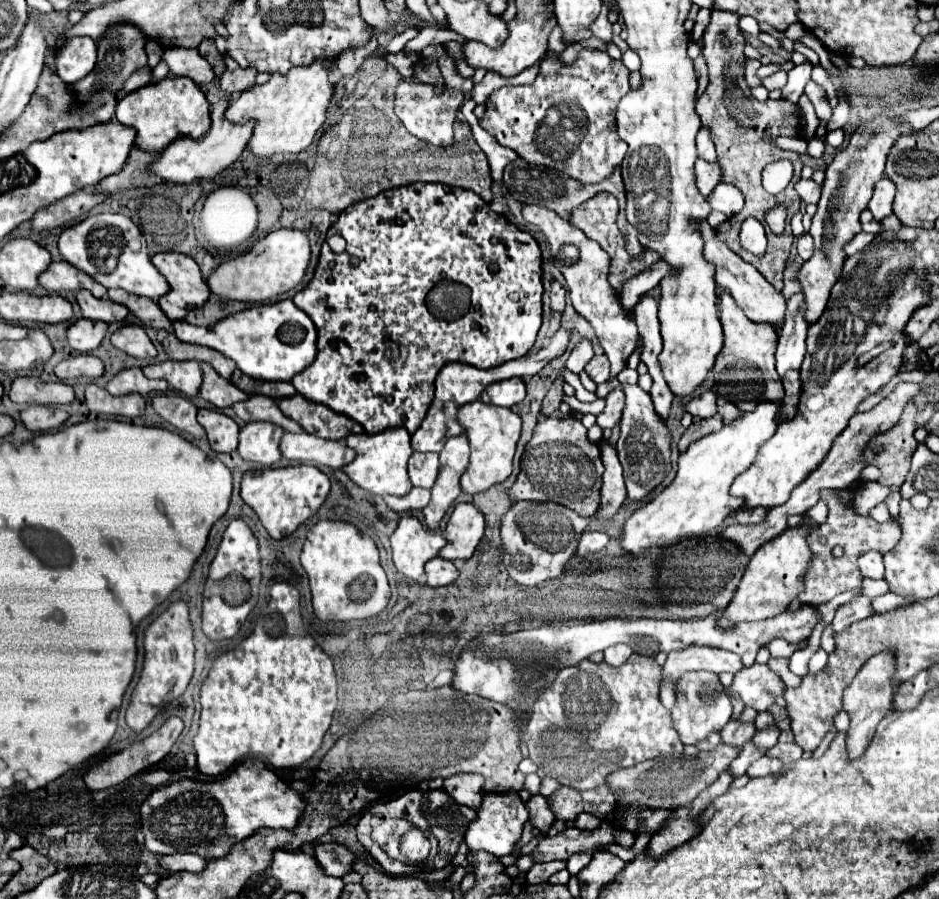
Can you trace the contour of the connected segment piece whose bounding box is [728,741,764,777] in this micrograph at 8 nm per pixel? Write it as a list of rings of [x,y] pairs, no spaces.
[[[750,741],[750,743],[744,745],[744,749],[740,751],[740,755],[732,761],[732,765],[728,767],[728,771],[732,773],[732,777],[742,777],[742,775],[746,775],[746,769],[748,769],[758,757],[762,757],[762,755],[764,755],[764,751],[756,749],[756,747],[752,745],[752,741]]]

